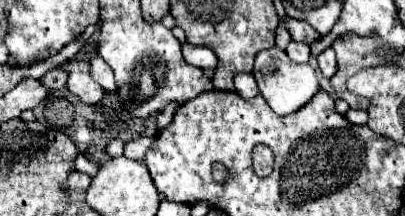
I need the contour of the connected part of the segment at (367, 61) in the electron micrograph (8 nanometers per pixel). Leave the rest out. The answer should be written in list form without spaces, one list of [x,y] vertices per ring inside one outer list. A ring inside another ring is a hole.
[[[345,33],[345,35],[339,35],[331,47],[335,49],[337,63],[339,63],[337,73],[331,77],[331,85],[337,93],[337,97],[345,99],[353,109],[367,109],[369,101],[349,93],[345,83],[357,71],[361,71],[365,67],[377,67],[383,63],[381,57],[373,51],[373,39],[359,37],[355,33]]]

